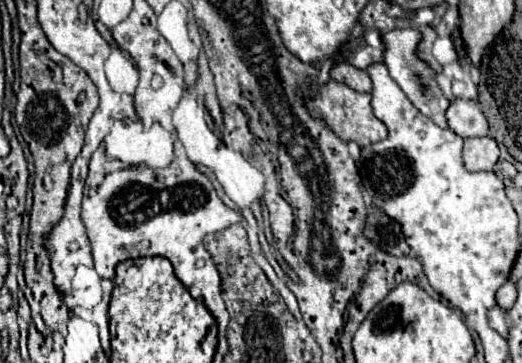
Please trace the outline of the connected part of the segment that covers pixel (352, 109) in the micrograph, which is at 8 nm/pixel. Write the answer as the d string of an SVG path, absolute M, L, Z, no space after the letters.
M328 81L320 87L320 97L308 101L308 109L314 117L320 117L326 123L326 127L330 127L340 139L354 141L360 147L366 147L370 143L386 139L386 135L388 135L386 125L372 113L370 101L372 101L370 93L358 93L344 83Z

